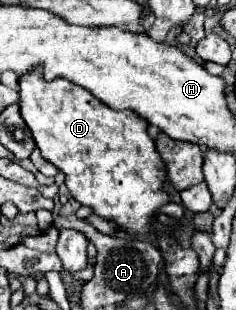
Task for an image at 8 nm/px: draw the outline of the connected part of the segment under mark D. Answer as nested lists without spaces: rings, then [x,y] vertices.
[[[30,71],[28,75],[20,77],[20,113],[30,127],[42,157],[66,175],[66,187],[80,205],[92,207],[96,215],[116,223],[116,229],[128,233],[130,237],[146,239],[154,231],[152,221],[156,219],[158,209],[170,201],[170,195],[164,191],[162,179],[166,165],[154,149],[154,141],[146,133],[148,123],[142,117],[138,117],[134,111],[110,109],[88,89],[74,85],[68,79],[46,81],[42,79],[40,71]]]

